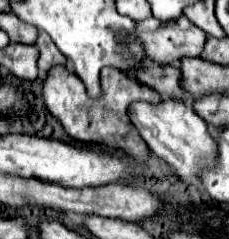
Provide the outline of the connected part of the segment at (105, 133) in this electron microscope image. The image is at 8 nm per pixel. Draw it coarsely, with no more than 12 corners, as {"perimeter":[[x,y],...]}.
{"perimeter":[[67,68],[43,84],[47,110],[85,144],[145,162],[133,102],[163,98],[115,68],[103,68],[103,96],[91,100]]}

